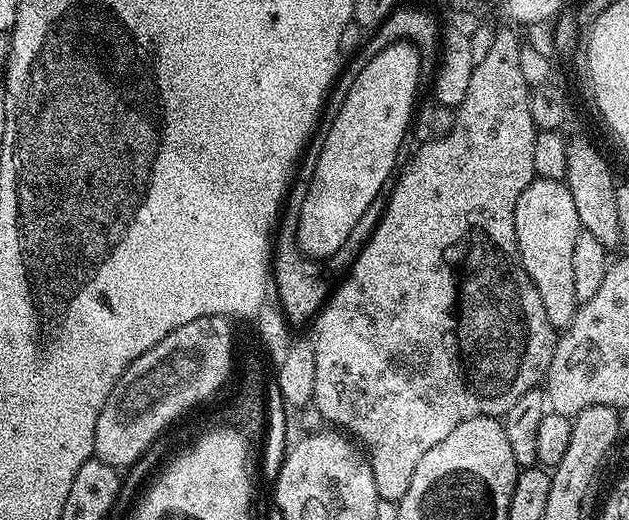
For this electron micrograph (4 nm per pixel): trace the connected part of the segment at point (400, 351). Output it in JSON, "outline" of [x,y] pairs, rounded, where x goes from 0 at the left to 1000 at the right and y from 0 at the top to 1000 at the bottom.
{"outline":[[[787,58],[779,98],[768,119],[754,129],[747,167],[741,167],[741,190],[734,190],[723,212],[722,244],[707,263],[676,269],[669,277],[674,281],[657,298],[649,327],[628,342],[623,371],[620,363],[615,373],[617,394],[598,442],[552,519],[553,535],[529,554],[515,592],[499,612],[502,656],[496,671],[501,723],[494,777],[502,779],[504,790],[528,815],[523,819],[558,837],[582,865],[595,906],[595,937],[601,937],[601,952],[610,967],[634,967],[639,962],[652,937],[658,898],[665,898],[671,875],[677,875],[684,860],[703,852],[703,844],[709,844],[709,837],[715,837],[728,813],[741,813],[741,806],[755,802],[800,804],[811,783],[817,783],[817,775],[836,760],[836,752],[854,746],[870,727],[874,690],[881,690],[887,640],[874,613],[868,613],[868,590],[862,590],[855,552],[849,552],[843,529],[836,529],[830,513],[817,444],[817,398],[824,390],[824,375],[830,375],[830,367],[836,367],[839,354],[852,340],[849,267],[855,254],[849,229],[843,229],[843,165],[830,144],[828,92],[828,73],[825,79],[811,58]]]}

